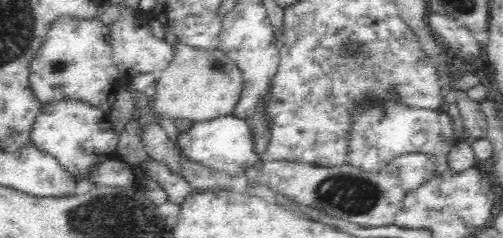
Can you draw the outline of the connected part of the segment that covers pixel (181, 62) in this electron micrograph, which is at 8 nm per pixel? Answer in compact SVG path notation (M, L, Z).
M174 43L172 48L171 63L157 74L150 90L153 113L169 119L185 118L196 122L233 112L243 93L244 76L231 56L219 47L203 49Z

